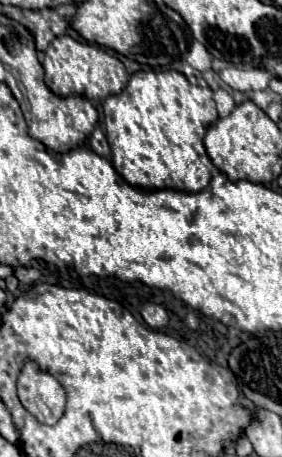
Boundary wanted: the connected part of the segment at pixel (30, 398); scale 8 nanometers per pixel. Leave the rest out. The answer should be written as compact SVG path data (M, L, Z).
M27 362L21 370L19 380L17 380L17 394L19 394L19 400L25 406L25 410L31 412L43 424L55 424L63 416L63 410L65 410L63 386L51 374L39 372L39 368L33 362Z

